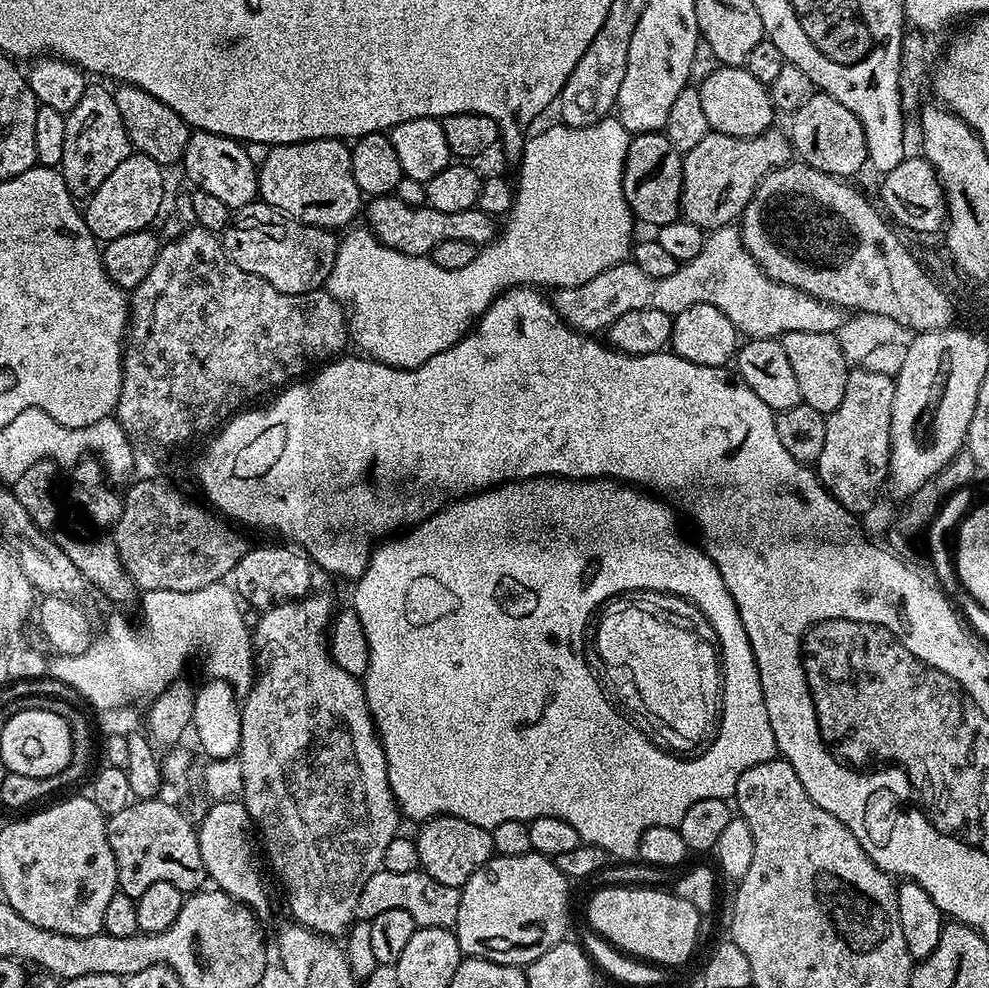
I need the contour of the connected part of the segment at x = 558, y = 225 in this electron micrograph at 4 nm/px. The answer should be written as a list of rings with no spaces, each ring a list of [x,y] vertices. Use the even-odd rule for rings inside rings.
[[[605,118],[585,128],[572,128],[556,122],[553,128],[538,133],[533,140],[531,137],[518,161],[520,185],[517,183],[514,188],[512,211],[503,221],[496,239],[483,245],[462,270],[442,270],[442,266],[428,256],[407,256],[387,248],[367,226],[353,227],[347,233],[349,236],[339,241],[334,270],[330,270],[326,285],[326,291],[346,309],[351,343],[357,344],[365,357],[379,364],[417,368],[429,360],[432,353],[446,350],[449,344],[457,344],[484,311],[509,288],[573,288],[590,282],[590,278],[602,274],[602,270],[625,263],[634,244],[634,217],[622,190],[622,170],[629,139],[629,132],[615,118]]]

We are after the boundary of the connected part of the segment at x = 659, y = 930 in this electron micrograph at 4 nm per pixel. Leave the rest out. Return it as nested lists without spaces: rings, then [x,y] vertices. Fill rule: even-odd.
[[[604,888],[588,900],[587,927],[591,931],[622,952],[659,966],[680,964],[691,958],[696,948],[696,939],[700,936],[700,920],[701,912],[694,910],[690,902],[678,898],[672,890],[659,892],[656,888]]]

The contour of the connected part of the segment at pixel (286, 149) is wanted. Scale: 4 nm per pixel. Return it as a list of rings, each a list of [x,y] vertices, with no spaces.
[[[307,140],[269,147],[266,162],[258,166],[259,199],[300,224],[347,229],[362,212],[362,194],[354,182],[351,157],[351,147],[342,140]]]

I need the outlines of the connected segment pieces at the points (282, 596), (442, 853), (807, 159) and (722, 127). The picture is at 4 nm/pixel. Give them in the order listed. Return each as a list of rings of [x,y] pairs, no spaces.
[[[280,542],[272,543],[276,544],[268,544],[265,548],[249,547],[248,552],[232,571],[231,587],[247,607],[249,604],[252,608],[267,610],[276,604],[286,604],[289,600],[298,600],[301,596],[309,595],[313,591],[314,565],[312,561],[295,546],[285,546]]]
[[[434,816],[419,825],[420,833],[415,833],[416,849],[420,859],[420,868],[430,878],[442,882],[442,886],[454,886],[461,889],[487,860],[491,860],[491,831],[482,826],[474,826],[474,822],[466,822],[461,816]]]
[[[819,90],[813,91],[812,96],[806,98],[806,102],[802,102],[802,106],[798,106],[796,112],[791,113],[790,120],[792,120],[792,132],[790,131],[792,151],[803,163],[831,176],[841,178],[852,178],[848,176],[866,168],[868,147],[866,146],[866,134],[862,130],[862,122],[858,122],[858,118],[850,110],[846,110],[846,106],[838,102],[838,98],[830,98],[825,92]]]
[[[716,66],[704,81],[699,81],[698,87],[711,131],[727,136],[757,136],[773,127],[774,109],[768,89],[748,72],[747,67]]]

